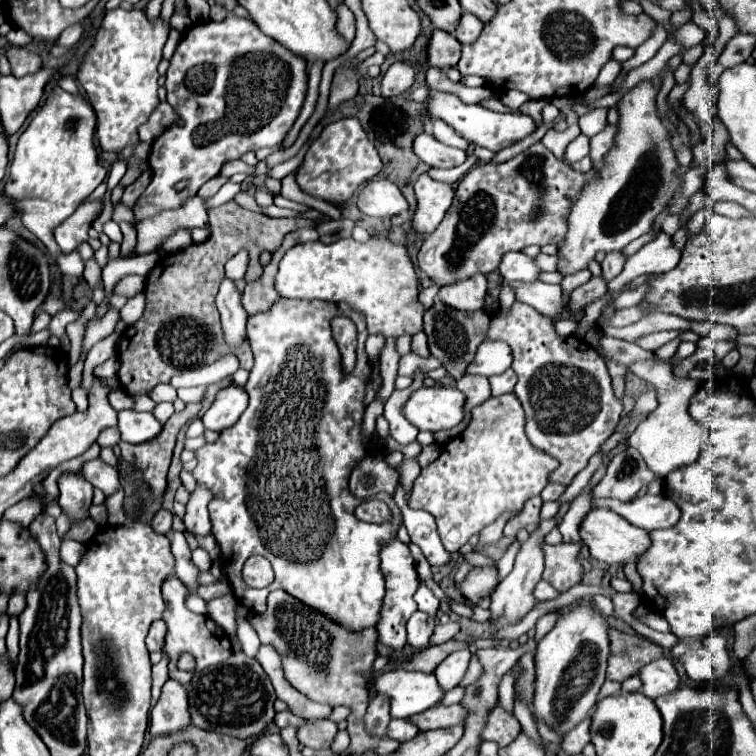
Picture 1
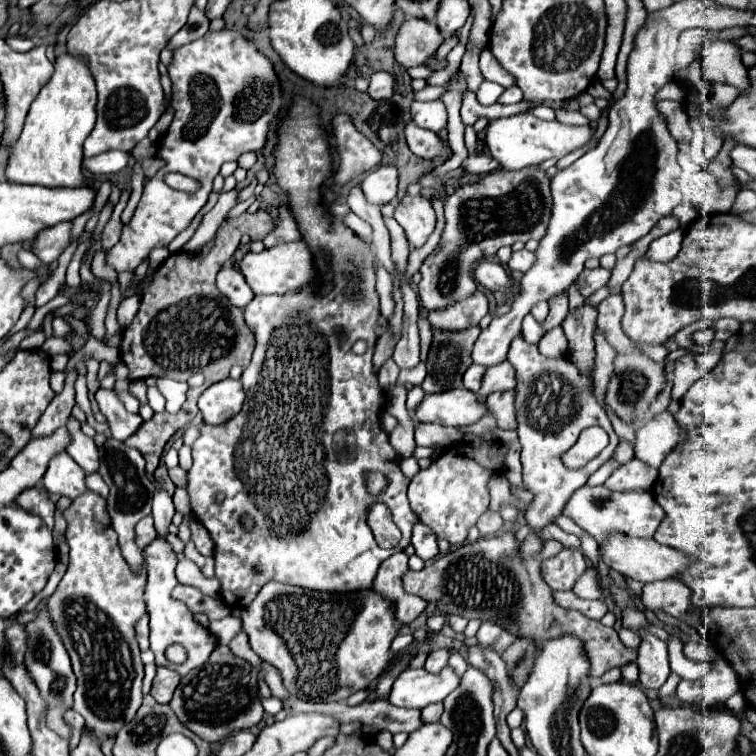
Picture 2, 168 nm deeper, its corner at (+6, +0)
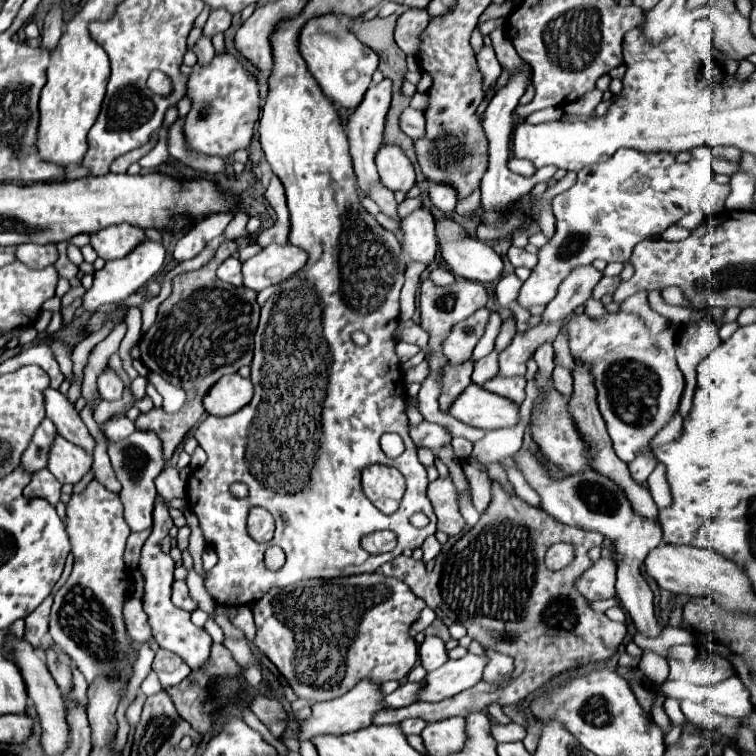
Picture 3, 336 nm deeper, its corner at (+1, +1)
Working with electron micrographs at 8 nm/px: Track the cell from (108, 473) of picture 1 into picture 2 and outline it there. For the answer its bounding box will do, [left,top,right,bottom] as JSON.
[66,417,98,473]

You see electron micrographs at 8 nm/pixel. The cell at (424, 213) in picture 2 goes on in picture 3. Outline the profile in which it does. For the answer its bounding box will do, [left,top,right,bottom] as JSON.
[401,206,437,264]

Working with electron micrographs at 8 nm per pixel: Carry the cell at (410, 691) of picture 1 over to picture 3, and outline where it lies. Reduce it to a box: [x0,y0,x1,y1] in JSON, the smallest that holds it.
[417,654,485,702]

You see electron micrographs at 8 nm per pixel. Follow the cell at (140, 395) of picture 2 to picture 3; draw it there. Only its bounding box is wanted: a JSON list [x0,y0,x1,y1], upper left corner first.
[131,376,147,400]

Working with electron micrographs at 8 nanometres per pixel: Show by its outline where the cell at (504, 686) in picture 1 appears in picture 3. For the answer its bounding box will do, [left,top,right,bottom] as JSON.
[495,724,525,742]

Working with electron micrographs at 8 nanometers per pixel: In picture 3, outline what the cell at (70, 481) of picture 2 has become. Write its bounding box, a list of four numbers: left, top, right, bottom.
[47,436,91,484]

